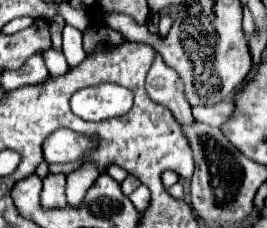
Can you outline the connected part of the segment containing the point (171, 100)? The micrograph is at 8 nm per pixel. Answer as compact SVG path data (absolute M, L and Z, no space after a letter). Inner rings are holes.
M159 54L155 56L155 62L147 74L147 80L145 80L145 88L147 88L147 94L167 106L173 116L181 122L191 122L191 106L181 90L181 84L179 84L179 76L173 68L169 68L163 58L159 58Z

